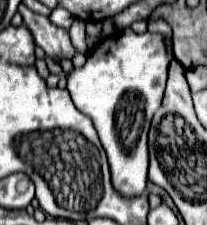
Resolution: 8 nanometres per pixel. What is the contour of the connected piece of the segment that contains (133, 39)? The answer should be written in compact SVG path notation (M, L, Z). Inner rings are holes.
M129 28L123 34L115 34L111 38L103 38L95 50L89 52L87 62L83 68L75 68L67 76L67 90L75 102L75 106L87 114L93 120L93 126L101 138L101 144L109 158L111 168L111 182L113 188L123 198L135 198L145 192L147 186L147 166L149 166L149 154L147 154L147 132L151 118L155 110L161 104L165 82L167 82L167 66L171 62L171 54L167 54L165 44L159 34L135 34Z

